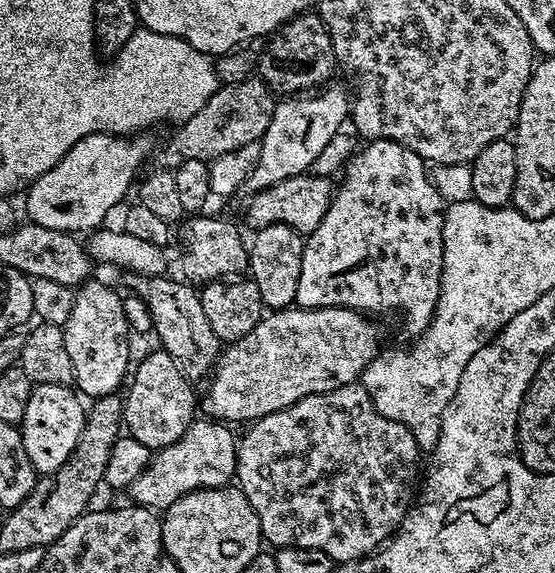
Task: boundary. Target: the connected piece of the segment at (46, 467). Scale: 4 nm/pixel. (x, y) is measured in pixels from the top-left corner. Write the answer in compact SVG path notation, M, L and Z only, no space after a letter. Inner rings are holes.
M43 383L37 384L32 397L28 397L28 409L24 409L20 430L24 453L28 453L28 461L32 461L39 476L53 475L54 471L69 461L77 441L80 440L88 412L84 405L82 408L81 401L83 402L70 387Z

